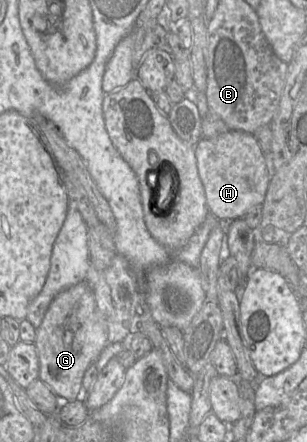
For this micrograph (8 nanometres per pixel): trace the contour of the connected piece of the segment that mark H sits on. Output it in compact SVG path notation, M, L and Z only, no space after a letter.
M228 131L213 138L201 138L195 145L195 156L208 209L219 220L243 218L250 208L262 205L271 177L254 134Z

